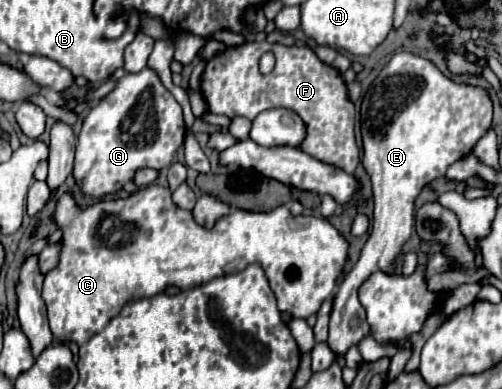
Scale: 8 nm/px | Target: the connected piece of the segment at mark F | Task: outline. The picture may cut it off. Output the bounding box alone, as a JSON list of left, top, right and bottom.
[202,40,360,172]

